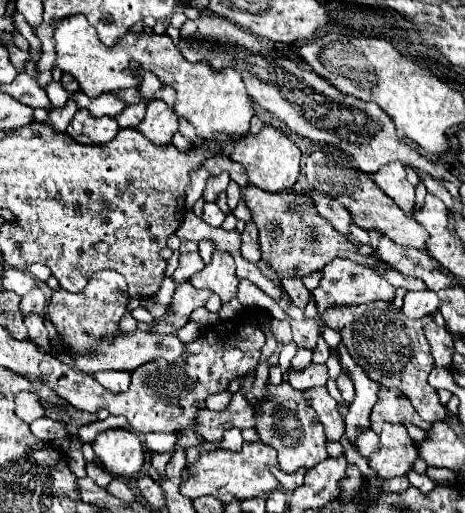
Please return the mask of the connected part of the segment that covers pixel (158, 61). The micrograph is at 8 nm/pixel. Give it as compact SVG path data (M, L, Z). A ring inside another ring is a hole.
M69 17L55 23L55 43L57 43L57 67L71 73L81 91L89 97L99 97L101 93L111 93L117 89L137 89L141 85L141 75L131 69L131 61L141 69L151 71L159 77L161 85L175 89L175 113L187 119L195 129L197 137L213 141L219 133L231 139L241 139L249 133L249 121L255 115L253 99L247 95L241 75L233 69L213 71L205 61L189 63L181 57L179 49L173 45L169 35L133 35L127 33L113 47L99 41L95 29L85 21L85 17Z

